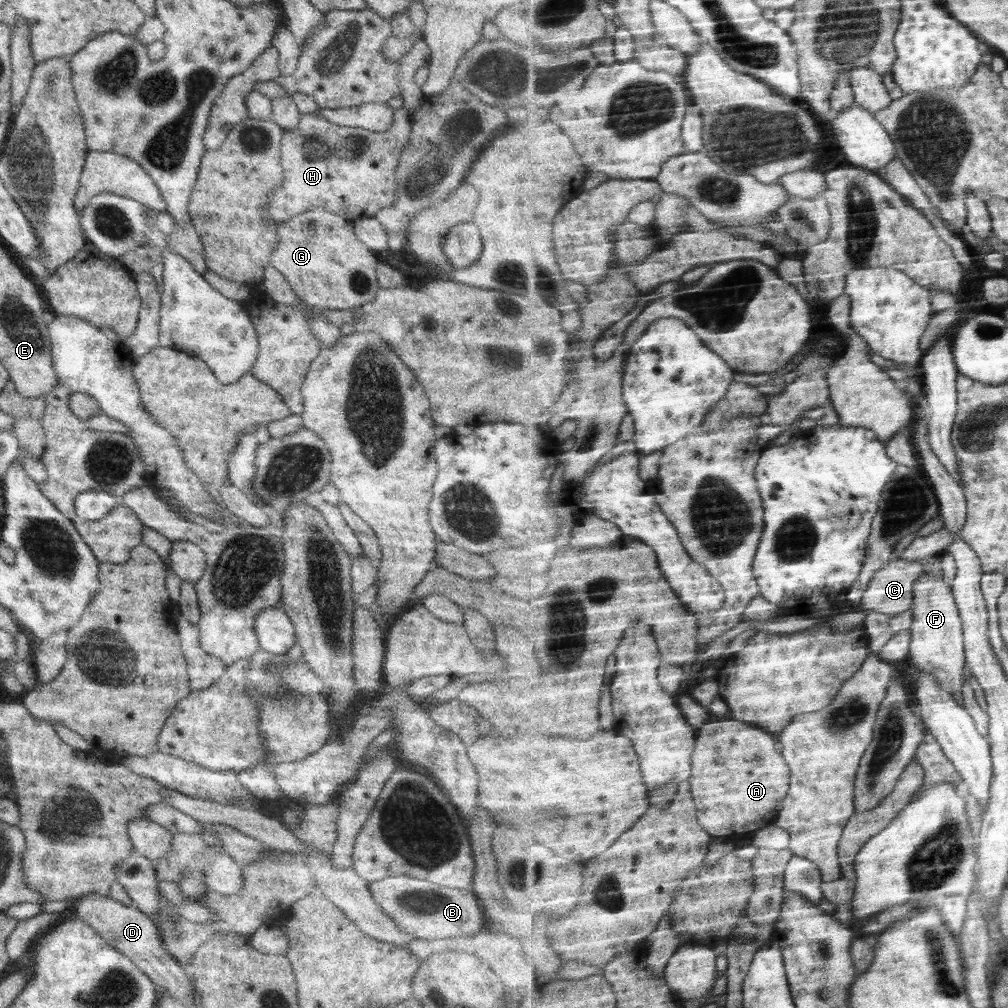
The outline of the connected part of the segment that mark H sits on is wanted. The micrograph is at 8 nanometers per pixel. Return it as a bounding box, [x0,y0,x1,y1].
[269,107,411,223]

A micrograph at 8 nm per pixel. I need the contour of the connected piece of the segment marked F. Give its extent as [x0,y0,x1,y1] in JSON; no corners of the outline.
[908,570,968,692]

